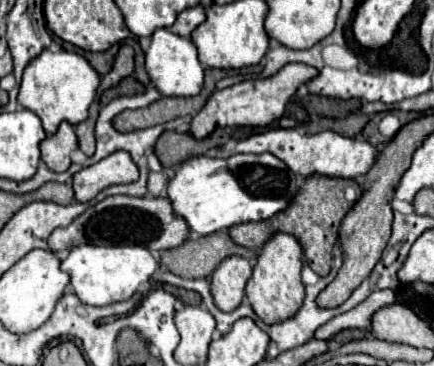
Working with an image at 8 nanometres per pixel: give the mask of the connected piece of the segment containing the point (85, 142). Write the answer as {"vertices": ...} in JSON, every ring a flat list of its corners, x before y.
{"vertices":[[93,104,89,110,87,120,79,122,79,126,75,126,75,134,79,138,79,148,85,152,85,156,93,156,95,152,95,120,97,120,97,112,99,112,99,104]]}

